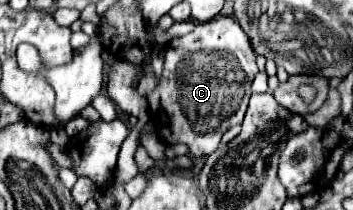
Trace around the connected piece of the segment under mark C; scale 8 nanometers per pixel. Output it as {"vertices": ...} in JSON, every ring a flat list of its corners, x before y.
{"vertices":[[231,17,199,23,189,35,169,41,159,87,147,95,157,133,167,143,185,143,193,157,211,155,219,147,223,129,243,121,255,73,255,51]]}

